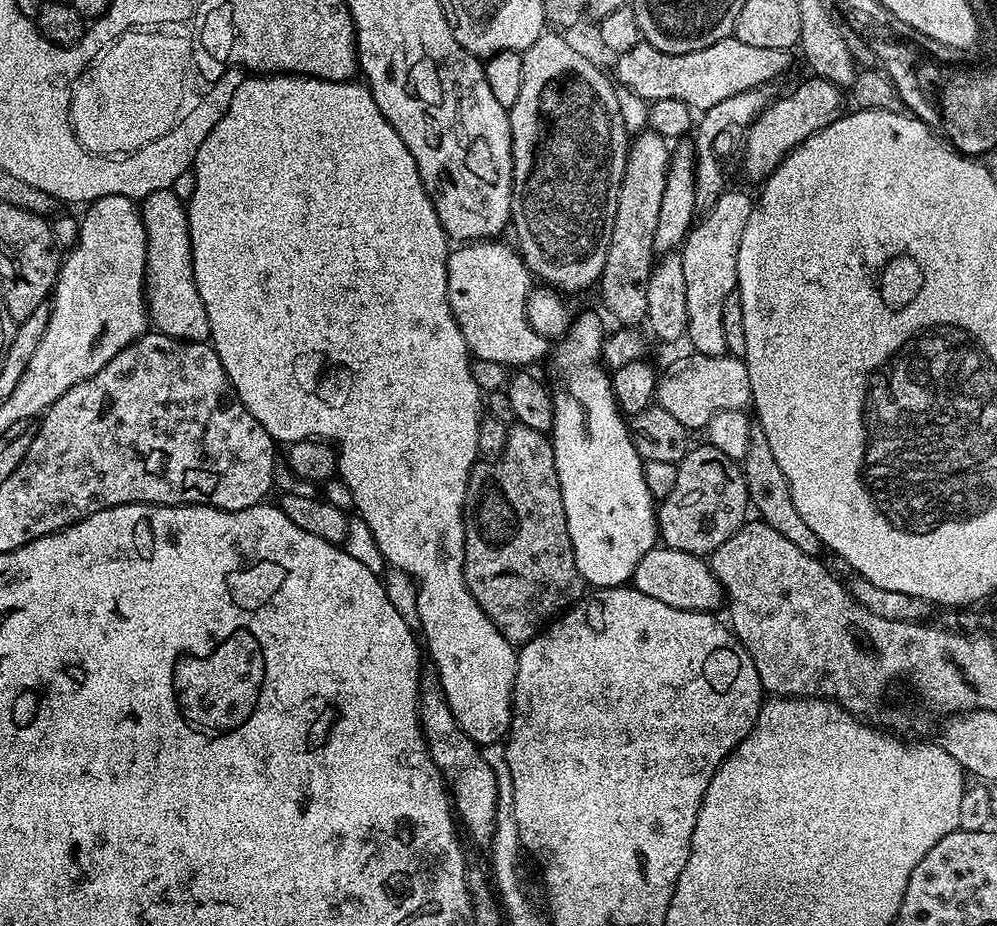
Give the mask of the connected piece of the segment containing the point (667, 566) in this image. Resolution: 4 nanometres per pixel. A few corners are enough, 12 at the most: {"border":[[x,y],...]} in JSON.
{"border":[[665,546],[630,584],[678,610],[712,614],[726,600],[705,557]]}

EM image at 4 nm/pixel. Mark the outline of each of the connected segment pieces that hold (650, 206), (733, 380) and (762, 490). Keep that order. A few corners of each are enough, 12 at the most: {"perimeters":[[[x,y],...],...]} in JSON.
{"perimeters":[[[631,137],[598,281],[620,326],[643,325],[669,141]],[[691,354],[659,373],[655,403],[689,430],[751,405],[743,359]],[[758,422],[742,469],[759,519],[798,550],[820,556],[786,474]]]}

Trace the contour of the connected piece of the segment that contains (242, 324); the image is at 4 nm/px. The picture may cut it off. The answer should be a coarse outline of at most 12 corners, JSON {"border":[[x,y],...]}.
{"border":[[252,74],[198,146],[236,396],[335,447],[475,744],[482,393],[367,83]]}

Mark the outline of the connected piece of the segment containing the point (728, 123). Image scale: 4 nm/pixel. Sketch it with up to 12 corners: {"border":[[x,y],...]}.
{"border":[[751,88],[703,109],[694,128],[695,202],[726,190],[724,162],[768,107]]}

